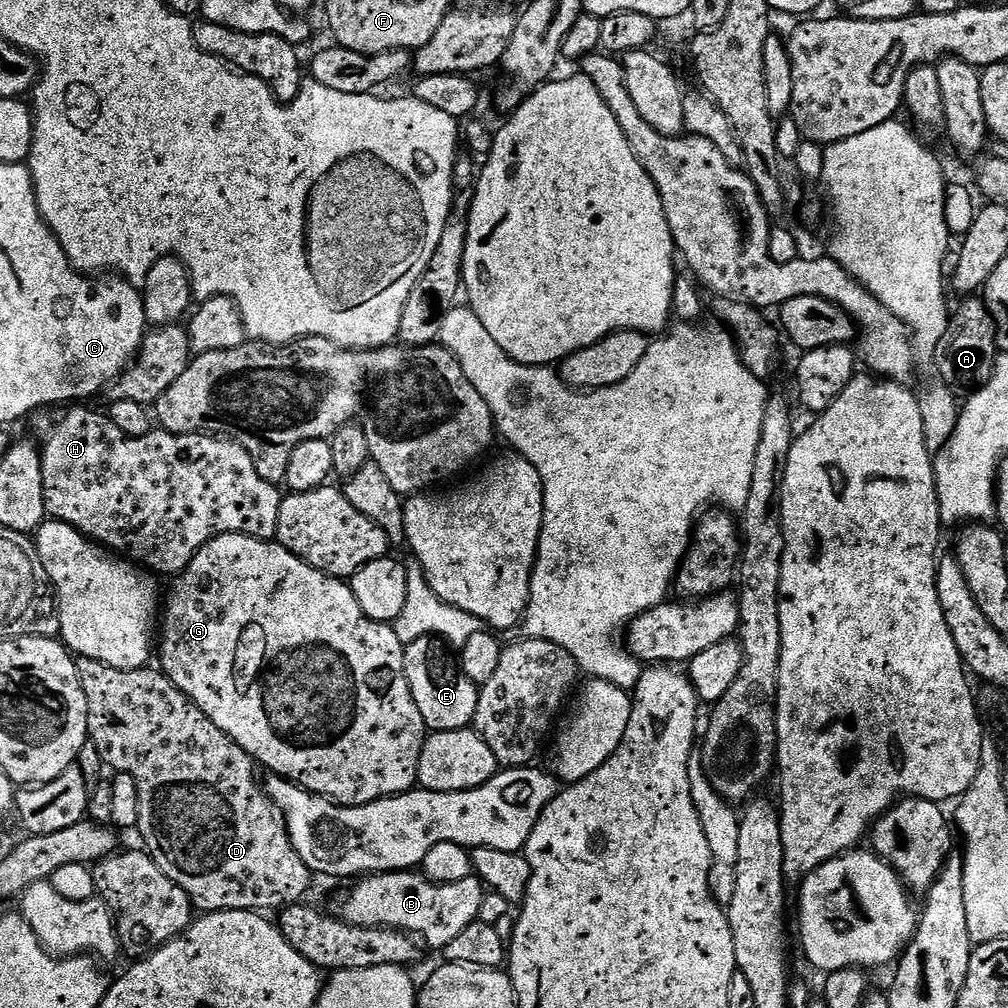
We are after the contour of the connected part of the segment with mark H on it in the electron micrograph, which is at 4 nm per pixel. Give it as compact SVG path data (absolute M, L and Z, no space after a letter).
M72 406L68 410L69 412L61 418L60 425L49 434L48 441L43 441L40 454L46 510L51 519L61 520L74 526L83 536L105 549L143 566L153 574L159 574L161 577L163 577L162 575L168 576L167 578L184 572L186 566L190 566L194 554L198 554L198 550L202 550L202 546L206 546L206 542L210 542L222 534L246 534L267 541L271 541L275 537L278 530L278 510L282 499L281 489L277 485L266 482L266 478L262 478L262 474L258 474L250 454L246 454L243 446L237 444L236 441L221 438L215 434L195 432L179 436L163 430L147 432L142 438L130 438L126 434L122 434L122 430L118 430L118 426L114 426L114 422L110 422L110 418L103 411L91 412L88 406Z

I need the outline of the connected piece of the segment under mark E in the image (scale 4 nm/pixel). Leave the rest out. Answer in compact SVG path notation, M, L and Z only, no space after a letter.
M423 636L413 644L407 645L404 649L404 669L406 678L410 682L410 694L414 694L418 714L422 714L425 729L429 733L467 729L475 721L480 688L474 682L470 682L470 678L466 678L453 649L439 636Z

